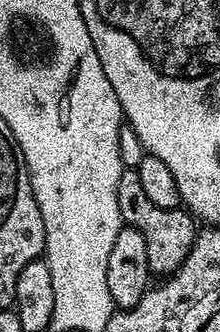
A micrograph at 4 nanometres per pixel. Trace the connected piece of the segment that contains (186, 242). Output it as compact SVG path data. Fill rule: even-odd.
M123 169L120 184L116 184L116 204L120 204L123 223L127 226L135 226L144 236L151 275L169 276L175 270L179 270L194 243L195 219L185 209L169 210L152 204L152 200L148 200L144 187L140 184L137 169Z

